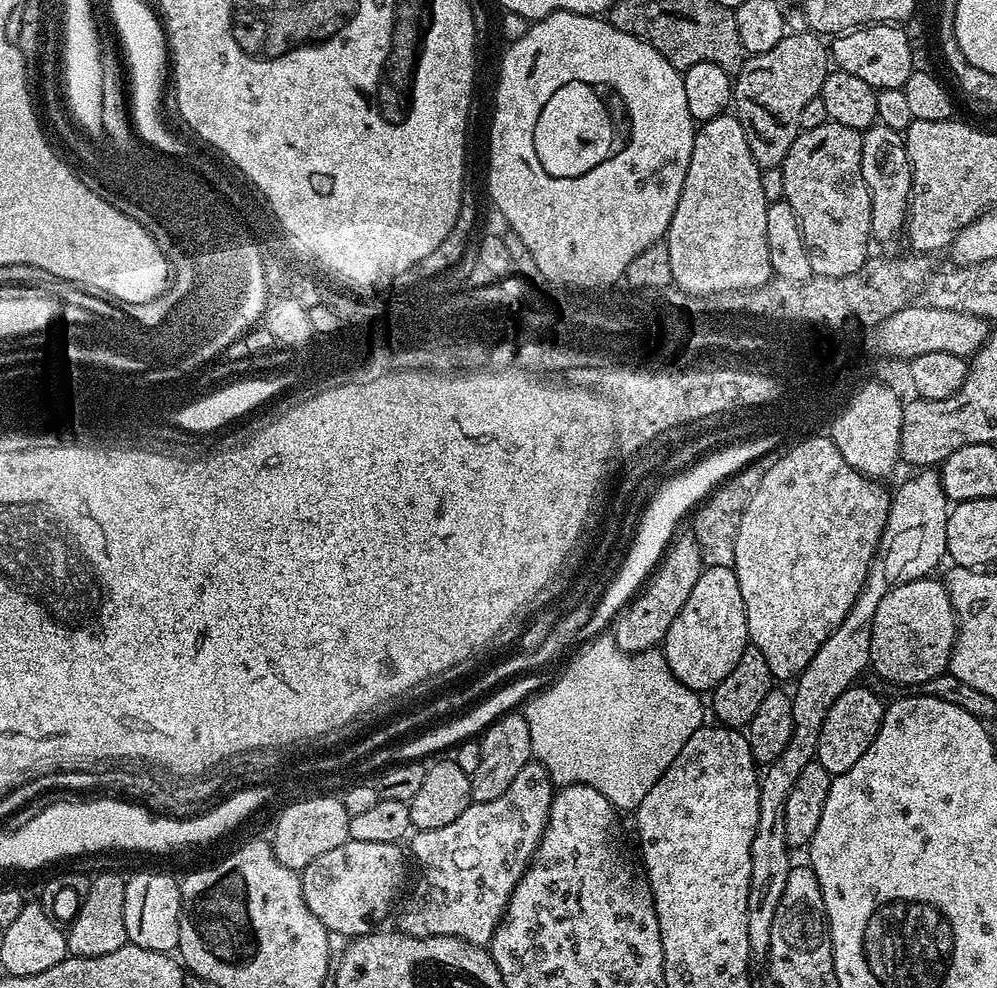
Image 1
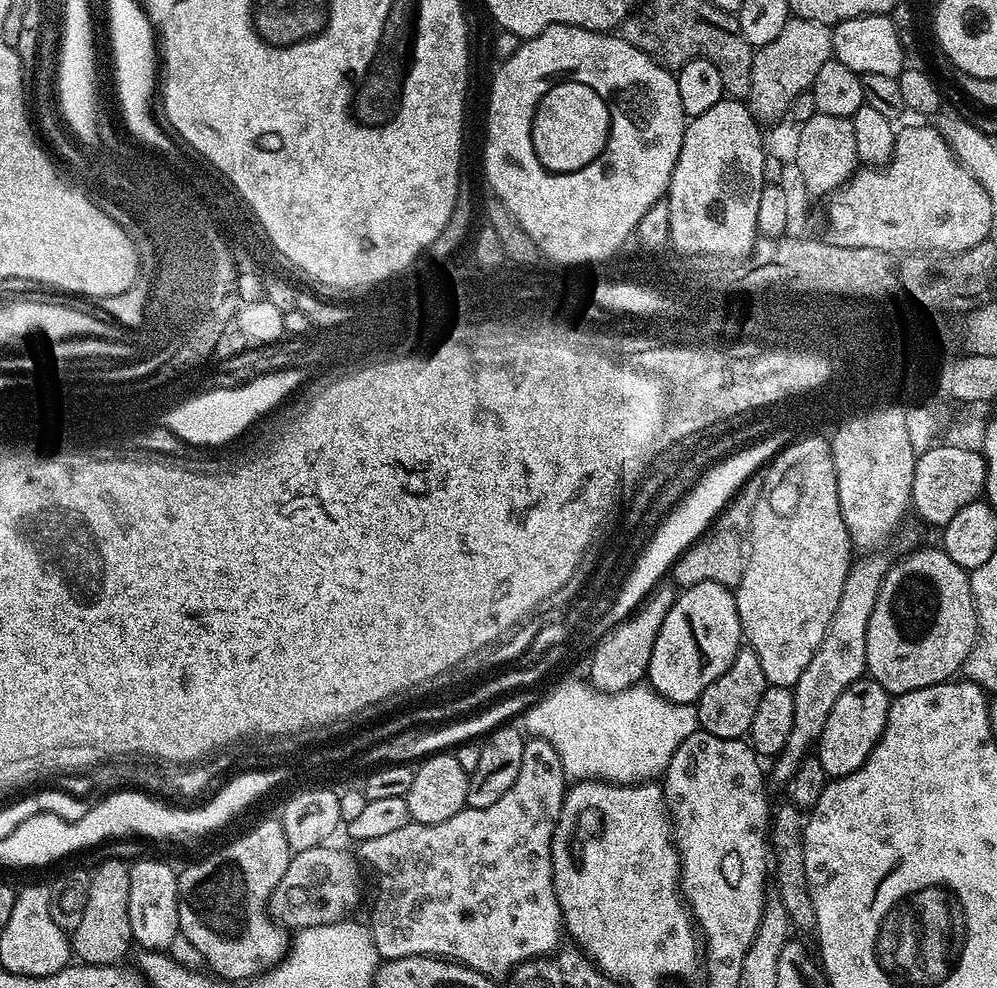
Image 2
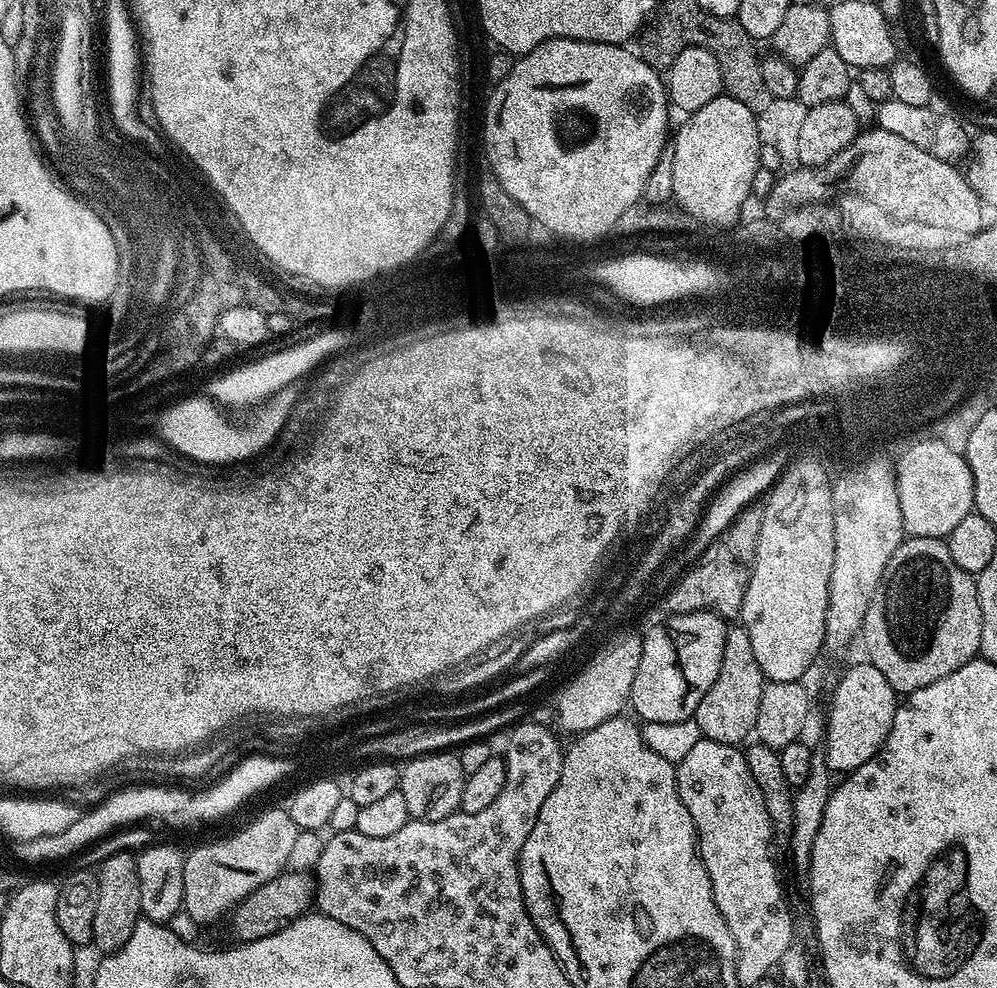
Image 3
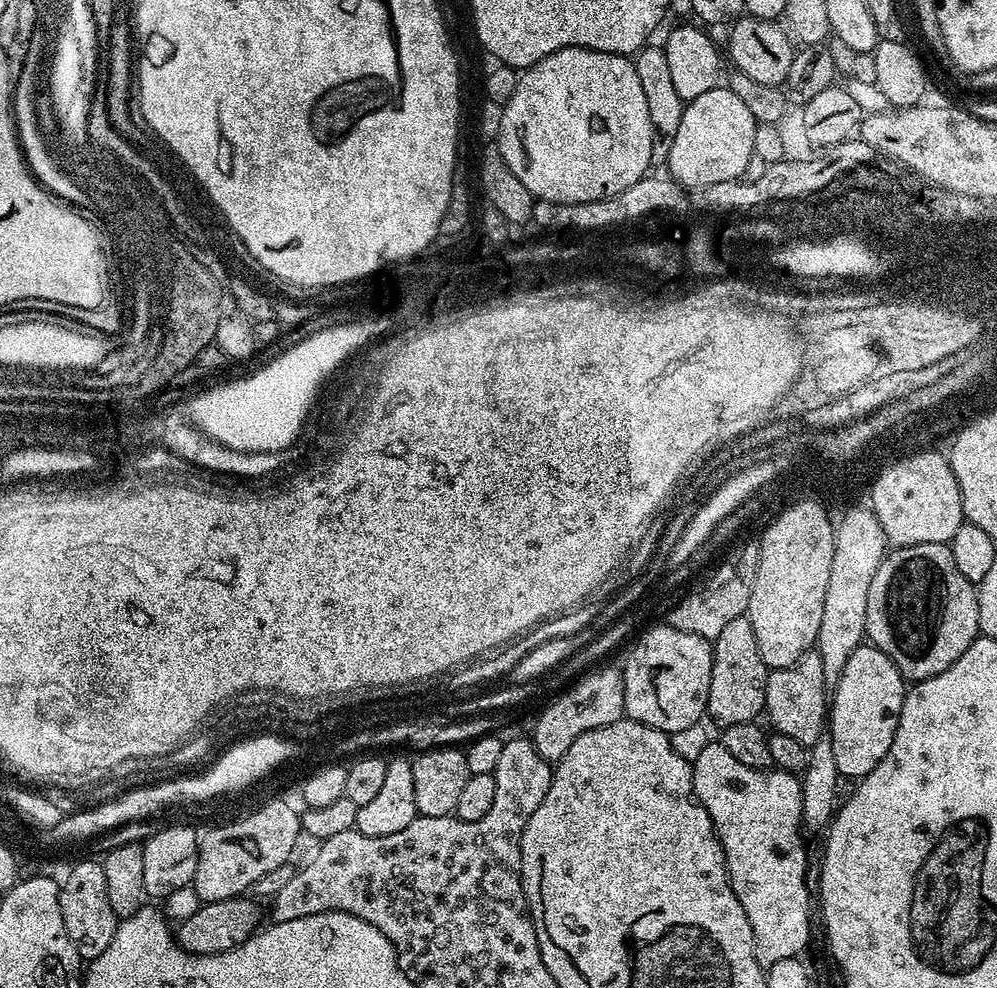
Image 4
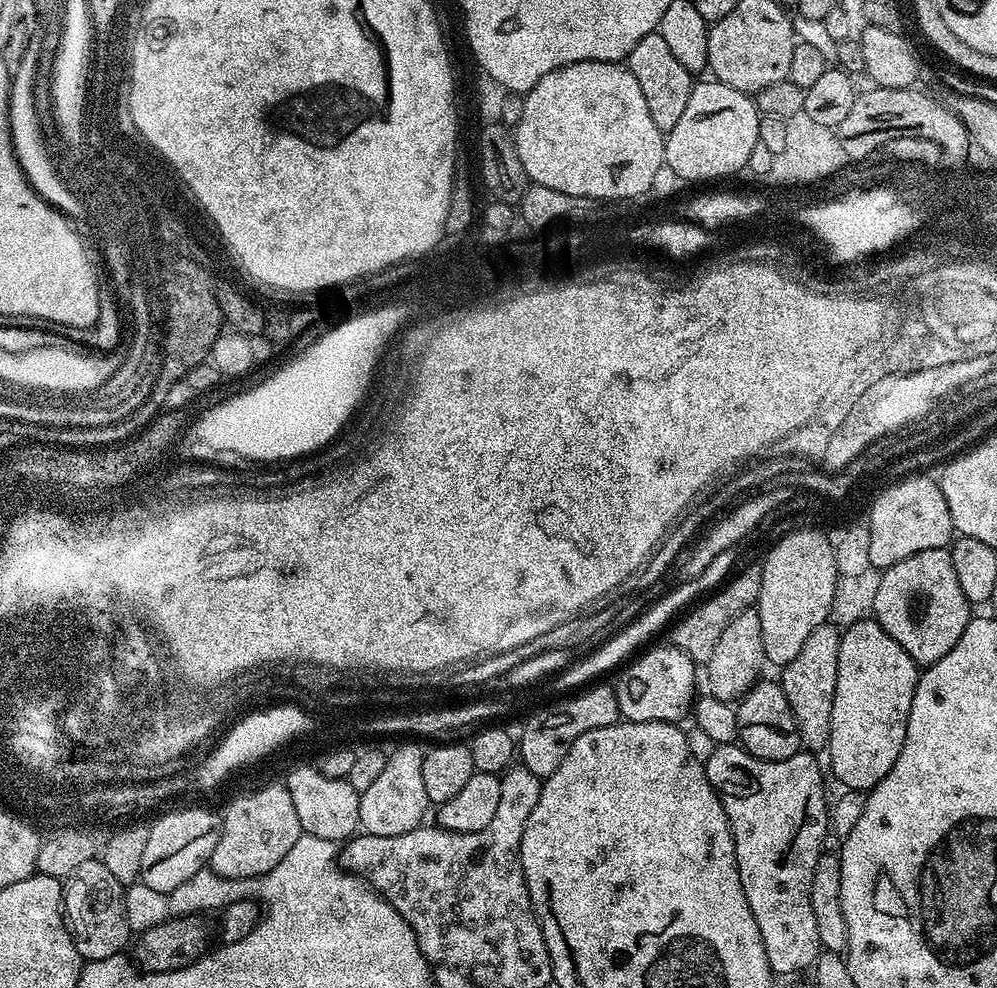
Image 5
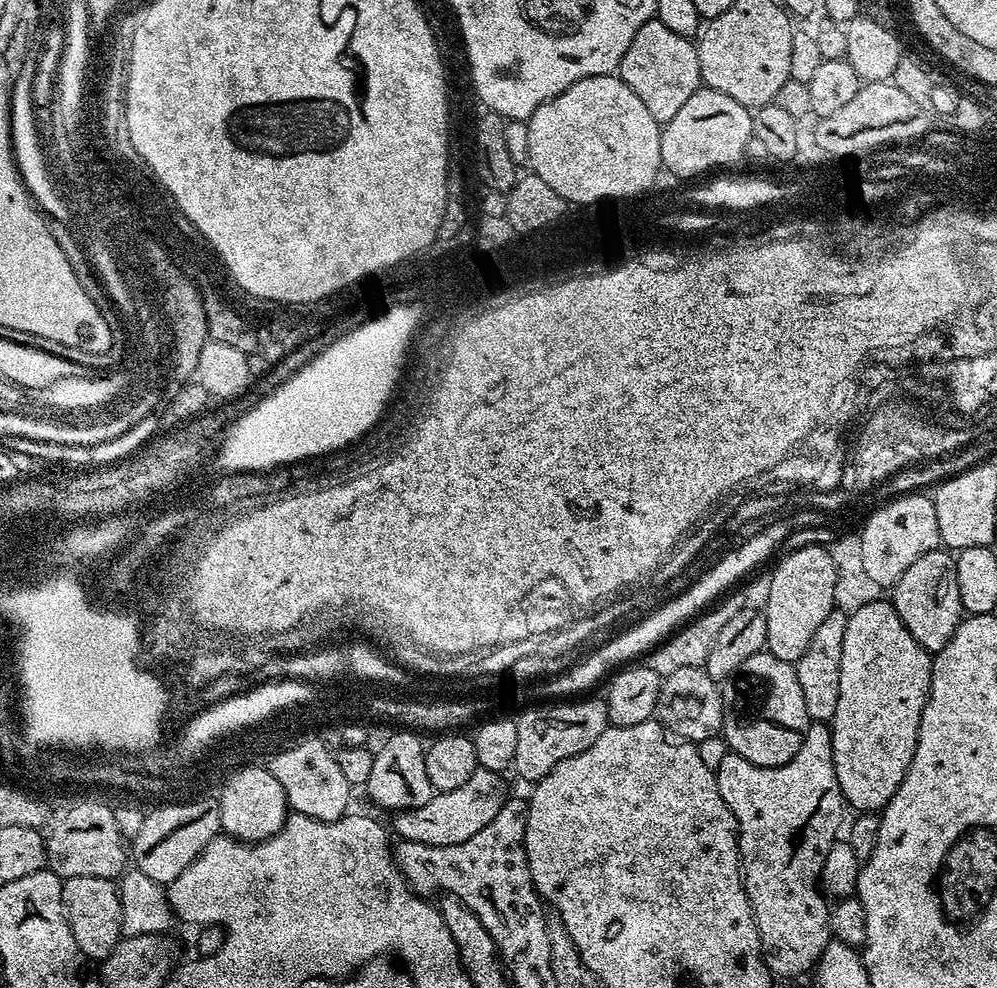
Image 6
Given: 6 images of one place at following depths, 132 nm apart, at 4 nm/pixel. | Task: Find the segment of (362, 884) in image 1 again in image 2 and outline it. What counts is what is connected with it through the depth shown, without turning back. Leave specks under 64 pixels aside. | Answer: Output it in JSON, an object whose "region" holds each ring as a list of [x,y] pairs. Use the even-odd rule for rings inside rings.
{"region":[[[321,846],[319,848],[307,848],[301,852],[295,853],[292,857],[292,861],[286,866],[286,874],[282,874],[282,882],[278,882],[278,886],[274,886],[274,894],[270,902],[268,903],[268,910],[272,913],[272,919],[276,921],[277,924],[283,924],[285,929],[288,930],[299,930],[314,926],[326,926],[328,923],[338,923],[343,921],[348,911],[355,906],[360,900],[360,872],[362,873],[361,865],[358,863],[357,857],[352,856],[348,852],[343,852],[340,848],[328,848],[332,846]]]}

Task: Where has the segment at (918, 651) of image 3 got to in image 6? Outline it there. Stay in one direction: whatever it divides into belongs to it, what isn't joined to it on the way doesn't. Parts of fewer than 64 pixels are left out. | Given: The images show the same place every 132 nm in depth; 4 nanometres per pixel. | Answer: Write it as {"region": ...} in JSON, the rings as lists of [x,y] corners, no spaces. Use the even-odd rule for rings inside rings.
{"region":[[[937,550],[922,554],[922,558],[912,563],[906,574],[902,574],[902,578],[898,578],[898,582],[892,585],[890,602],[898,618],[902,618],[902,626],[910,630],[914,642],[921,644],[929,654],[943,650],[965,615],[962,598],[958,598],[958,574],[953,553]]]}

